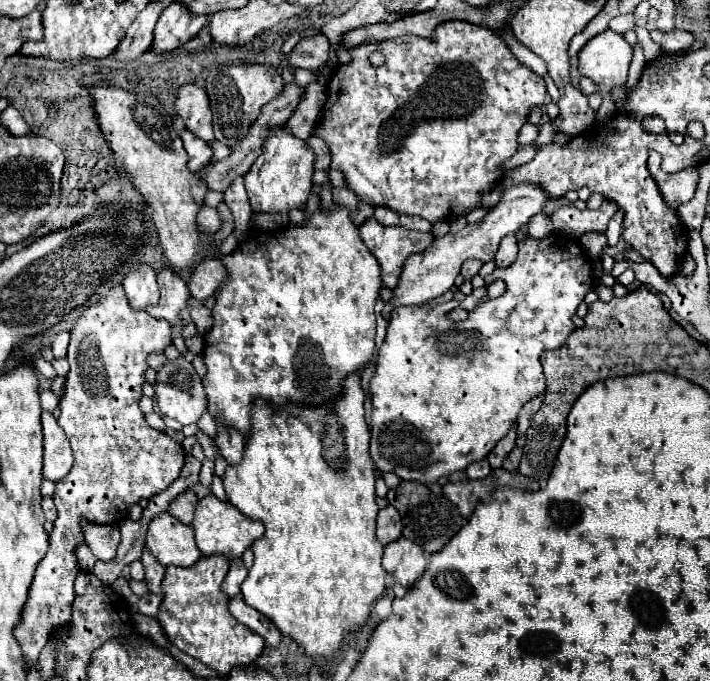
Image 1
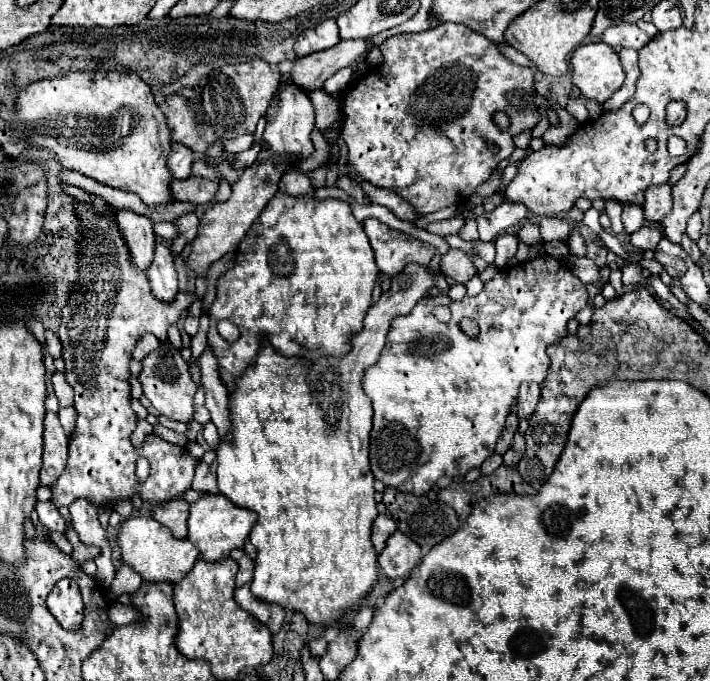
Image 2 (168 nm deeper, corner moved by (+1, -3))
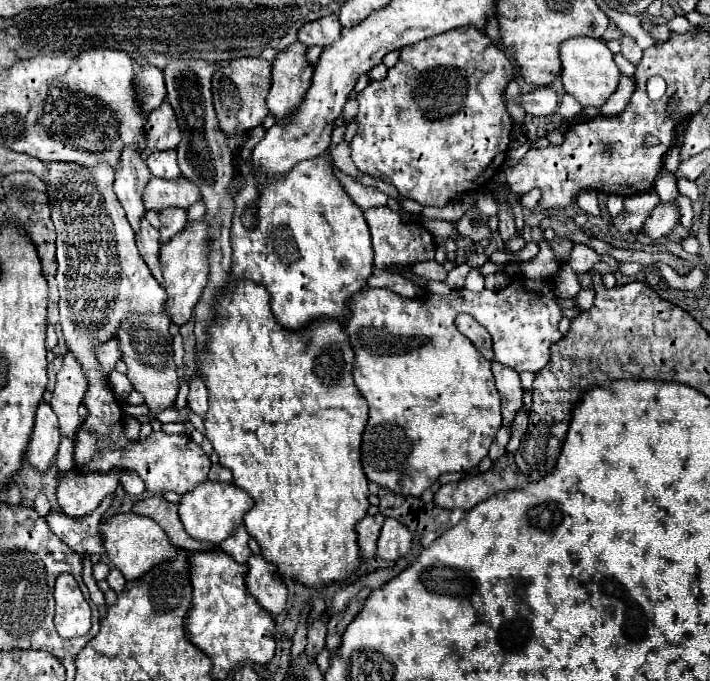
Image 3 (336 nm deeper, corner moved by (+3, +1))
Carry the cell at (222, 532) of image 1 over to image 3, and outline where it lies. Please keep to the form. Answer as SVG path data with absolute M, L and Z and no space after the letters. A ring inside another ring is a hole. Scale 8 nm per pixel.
M205 480L195 490L183 494L179 502L179 516L191 538L207 542L211 546L219 546L223 540L231 536L231 530L235 530L235 526L243 524L243 514L251 510L251 506L253 506L251 496L241 488L237 488L235 484Z

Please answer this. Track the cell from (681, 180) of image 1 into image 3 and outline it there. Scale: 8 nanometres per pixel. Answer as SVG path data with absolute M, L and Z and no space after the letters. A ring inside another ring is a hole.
M647 190L635 196L625 198L625 208L619 214L619 218L613 220L615 228L625 234L625 232L637 232L643 228L647 214L651 214L651 210L659 204L659 194L655 190Z

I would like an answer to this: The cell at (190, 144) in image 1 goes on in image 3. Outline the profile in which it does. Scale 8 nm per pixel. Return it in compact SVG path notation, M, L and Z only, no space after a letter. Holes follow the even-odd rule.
M161 150L161 152L151 152L147 156L147 166L151 170L153 176L157 178L165 178L165 180L173 180L179 178L179 164L175 158L175 150Z

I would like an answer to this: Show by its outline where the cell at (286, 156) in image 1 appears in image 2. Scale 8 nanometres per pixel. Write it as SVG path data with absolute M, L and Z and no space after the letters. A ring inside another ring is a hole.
M287 80L277 92L277 100L267 110L267 124L265 124L263 140L277 154L297 154L301 156L299 162L303 162L313 152L313 144L311 144L313 128L315 128L315 110L309 100L309 94Z

